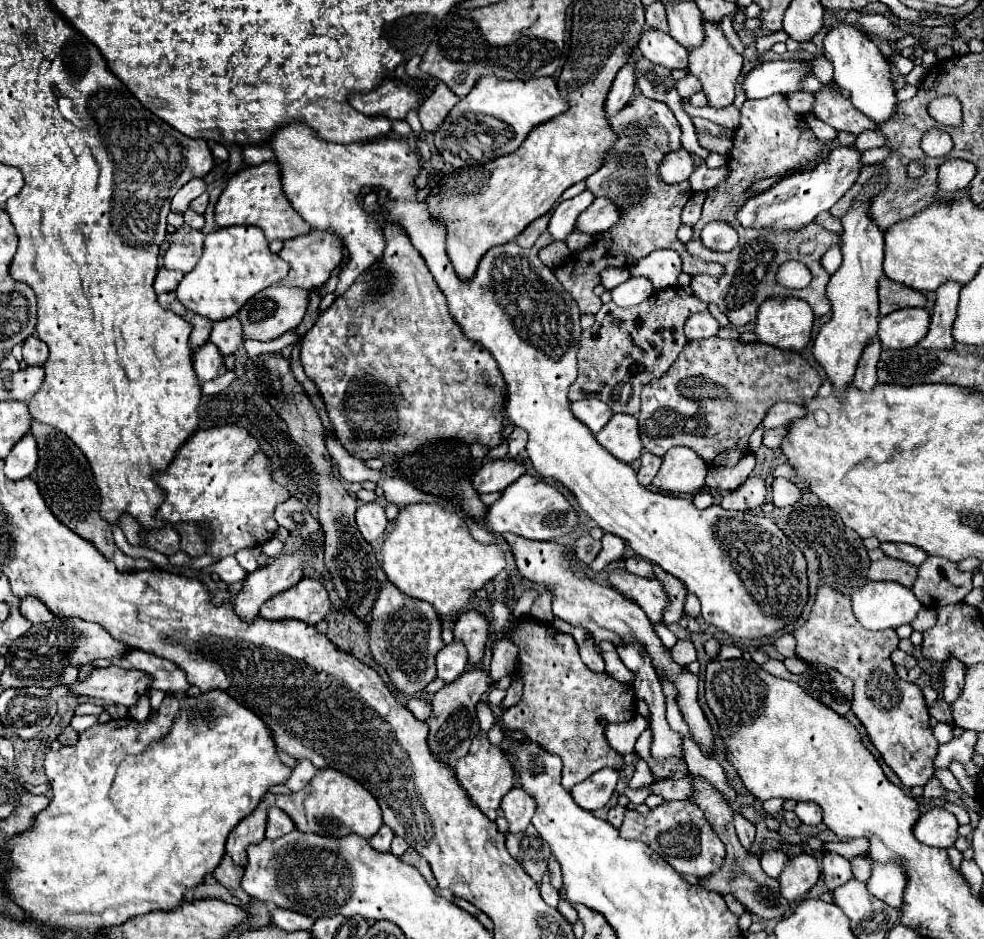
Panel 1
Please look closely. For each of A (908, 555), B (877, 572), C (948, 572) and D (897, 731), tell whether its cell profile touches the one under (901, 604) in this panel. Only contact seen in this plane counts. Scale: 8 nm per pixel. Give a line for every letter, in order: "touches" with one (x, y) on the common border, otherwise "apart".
A: apart
B: touches (891, 581)
C: touches (917, 597)
D: touches (861, 624)

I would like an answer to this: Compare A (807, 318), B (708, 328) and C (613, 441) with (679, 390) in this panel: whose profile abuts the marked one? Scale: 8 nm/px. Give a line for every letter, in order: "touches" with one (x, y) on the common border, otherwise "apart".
A: touches (777, 347)
B: touches (703, 338)
C: touches (639, 432)

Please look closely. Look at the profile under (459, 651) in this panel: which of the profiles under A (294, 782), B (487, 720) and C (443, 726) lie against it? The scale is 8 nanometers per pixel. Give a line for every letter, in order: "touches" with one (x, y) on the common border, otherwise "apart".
A: apart
B: apart
C: touches (459, 676)

